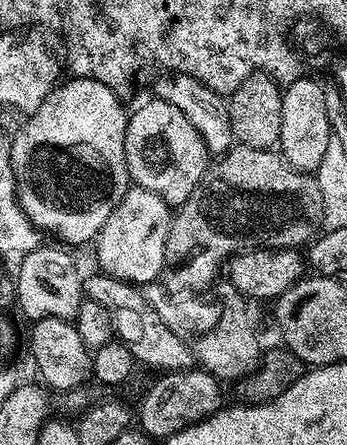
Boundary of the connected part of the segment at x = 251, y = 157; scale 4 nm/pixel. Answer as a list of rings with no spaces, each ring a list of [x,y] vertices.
[[[236,144],[216,161],[219,162],[208,168],[193,195],[189,195],[184,205],[178,206],[171,218],[171,230],[164,245],[164,262],[168,266],[175,265],[175,269],[166,270],[165,281],[167,277],[166,284],[183,289],[179,291],[206,290],[210,286],[207,284],[218,275],[219,268],[222,265],[224,268],[225,262],[240,251],[306,246],[316,236],[315,228],[319,229],[321,225],[320,198],[314,176],[298,173],[282,153]]]

